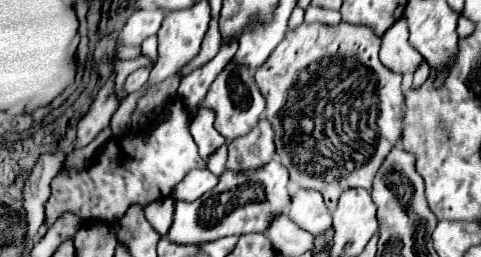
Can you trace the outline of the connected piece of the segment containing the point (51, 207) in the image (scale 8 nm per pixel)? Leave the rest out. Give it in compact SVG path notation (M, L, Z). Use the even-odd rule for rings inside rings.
M174 99L150 133L128 133L124 137L110 139L88 169L54 177L52 195L46 203L46 221L52 225L52 221L64 211L74 211L86 221L98 219L104 223L114 223L134 203L148 205L160 197L168 197L188 171L206 167L206 161L198 155L198 147L188 125L190 117L182 101Z

